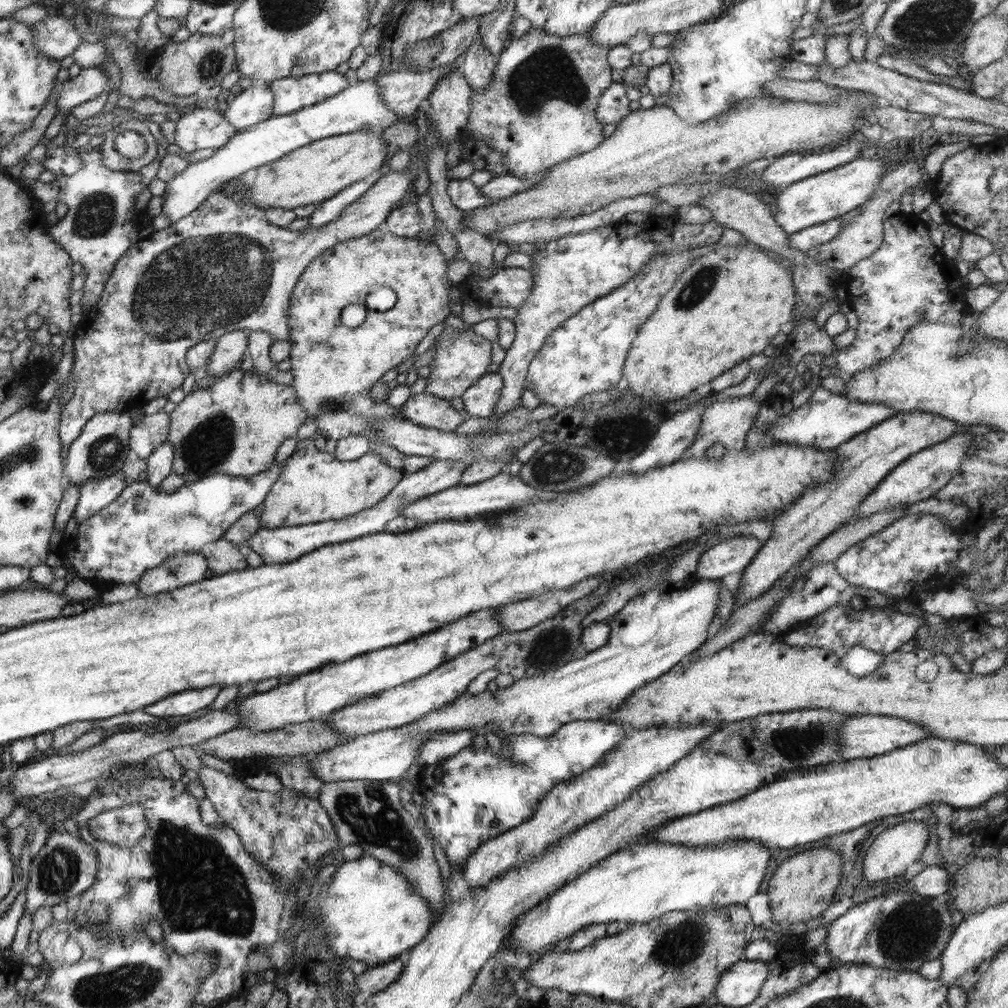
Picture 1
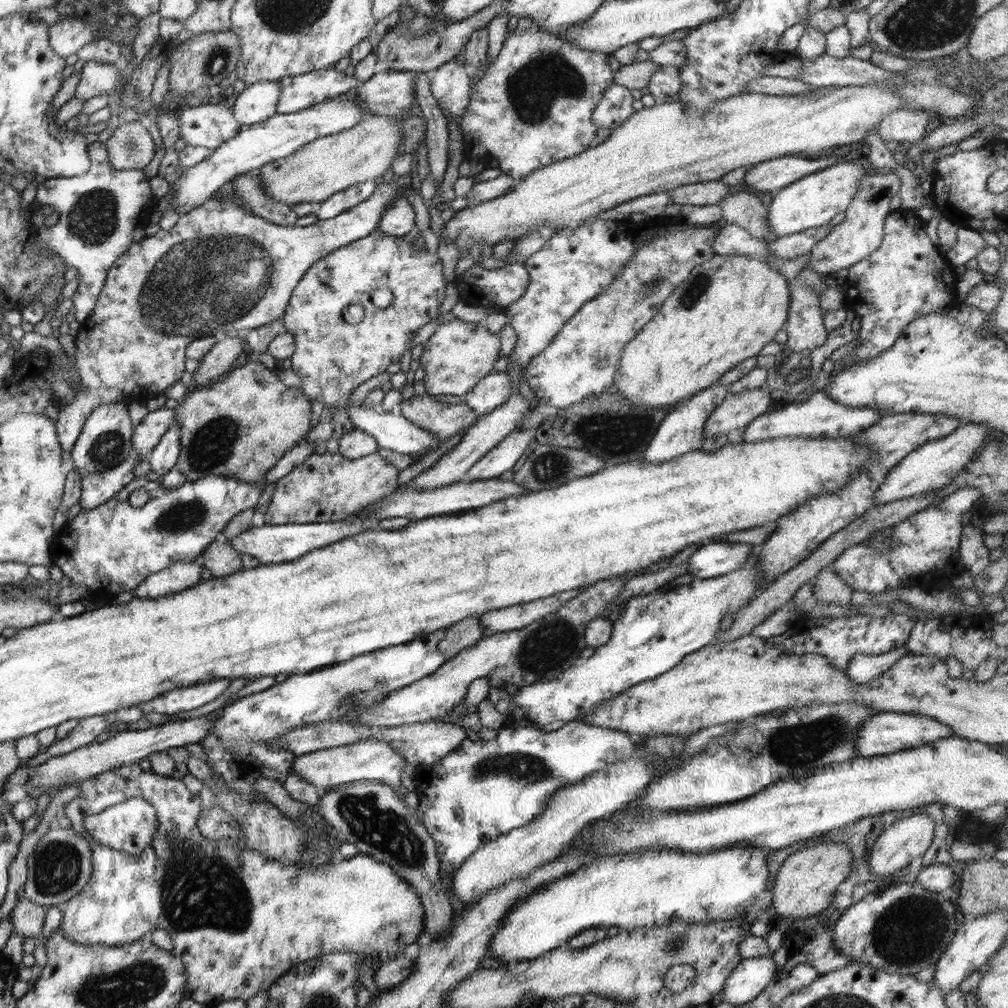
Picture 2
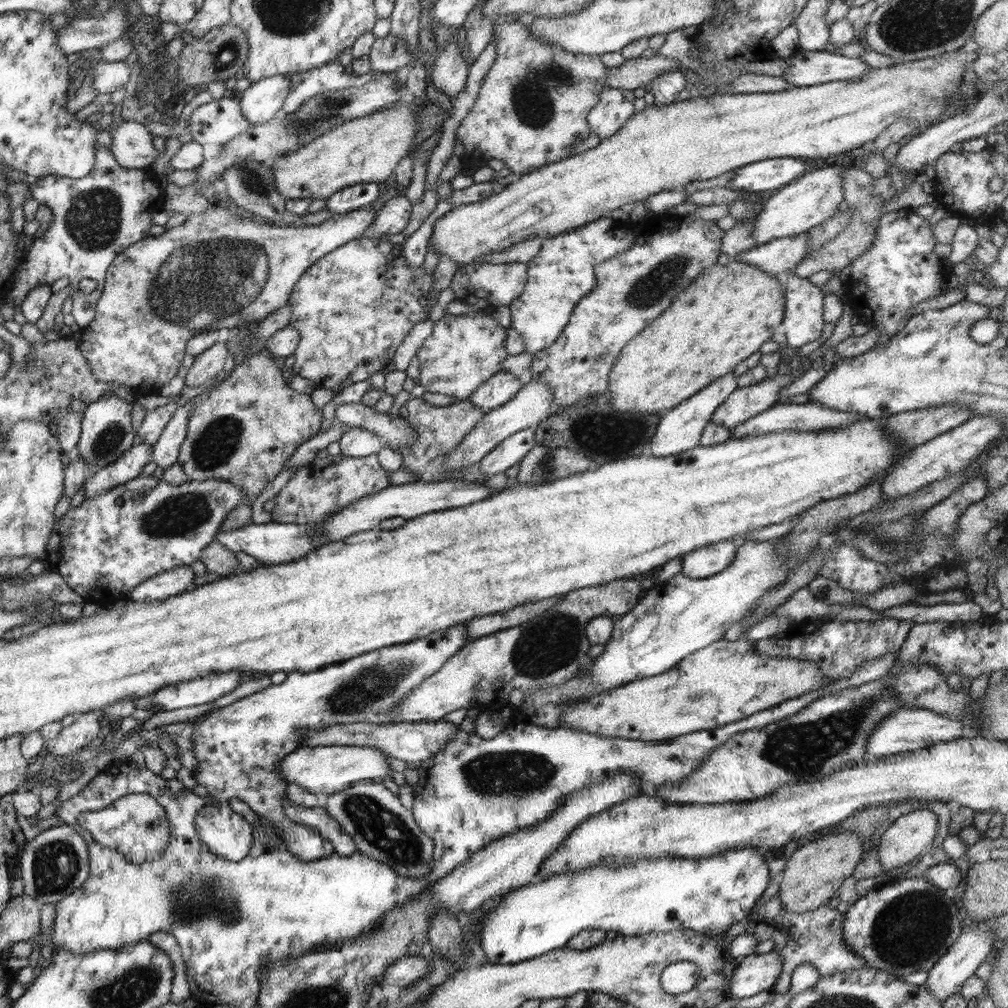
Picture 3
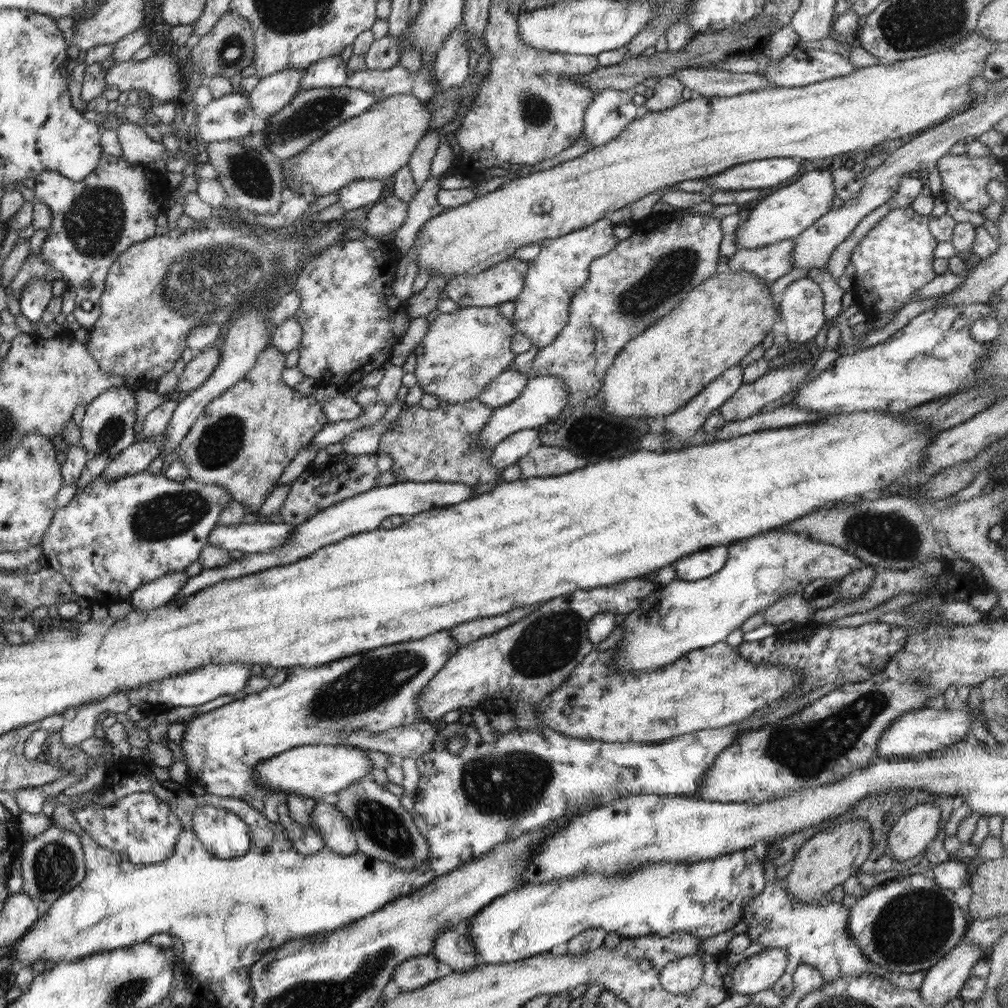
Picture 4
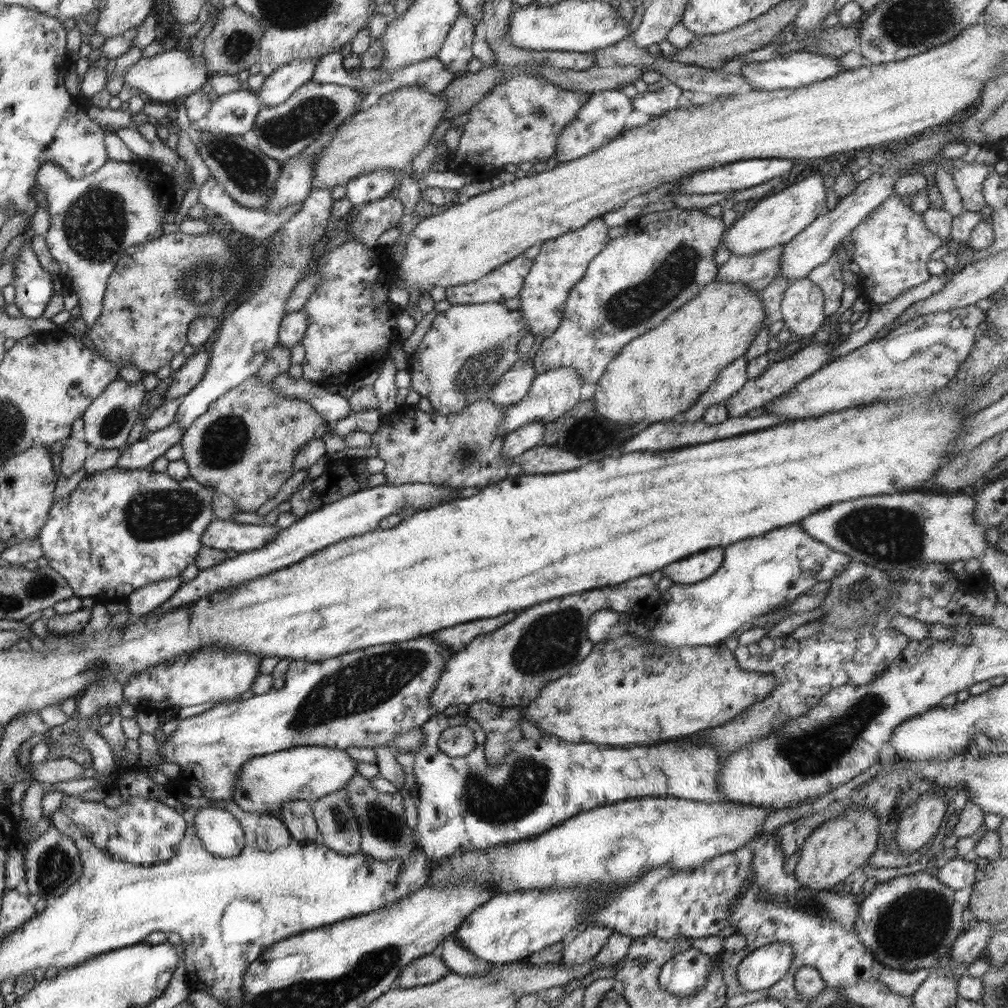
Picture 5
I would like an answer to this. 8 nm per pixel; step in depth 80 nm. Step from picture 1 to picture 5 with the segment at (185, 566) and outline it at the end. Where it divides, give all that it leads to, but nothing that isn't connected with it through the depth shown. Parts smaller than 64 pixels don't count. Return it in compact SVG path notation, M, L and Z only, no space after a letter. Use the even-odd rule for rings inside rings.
M180 577L150 583L149 586L144 586L130 594L126 600L127 609L136 617L149 614L152 610L164 605L166 600L172 598L180 586L182 586Z

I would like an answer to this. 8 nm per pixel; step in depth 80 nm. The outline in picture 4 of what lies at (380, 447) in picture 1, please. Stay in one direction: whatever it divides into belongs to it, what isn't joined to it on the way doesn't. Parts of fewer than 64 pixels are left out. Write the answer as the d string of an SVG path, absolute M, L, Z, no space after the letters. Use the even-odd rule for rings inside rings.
M368 237L332 244L300 268L289 288L301 296L301 307L293 316L303 330L297 347L300 352L297 367L305 378L314 379L316 387L335 385L342 390L347 389L372 370L382 370L391 360L393 346L400 342L412 320L407 311L407 301L400 301L392 289L392 283L402 273L402 266L403 255L392 243L380 243Z

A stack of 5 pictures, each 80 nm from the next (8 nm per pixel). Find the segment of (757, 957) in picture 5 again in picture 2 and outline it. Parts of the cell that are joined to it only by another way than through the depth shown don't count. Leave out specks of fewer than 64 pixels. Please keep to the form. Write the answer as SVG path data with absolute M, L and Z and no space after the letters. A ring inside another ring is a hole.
M773 955L743 959L726 979L720 996L730 1004L745 1005L753 1001L777 975L779 968Z

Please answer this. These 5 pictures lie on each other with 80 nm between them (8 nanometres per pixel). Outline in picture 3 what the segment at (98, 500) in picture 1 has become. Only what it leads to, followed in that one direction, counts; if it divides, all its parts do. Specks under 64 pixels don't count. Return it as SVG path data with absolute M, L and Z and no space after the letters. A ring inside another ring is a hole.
M139 442L138 446L133 446L112 464L99 467L96 474L88 477L82 484L86 499L104 494L108 492L108 489L140 477L143 474L144 466L148 464L152 456L152 447L152 445Z

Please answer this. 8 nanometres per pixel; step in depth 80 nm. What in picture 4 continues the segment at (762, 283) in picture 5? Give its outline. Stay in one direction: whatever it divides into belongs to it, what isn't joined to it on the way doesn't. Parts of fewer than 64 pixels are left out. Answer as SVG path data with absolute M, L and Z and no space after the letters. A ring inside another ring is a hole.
M791 239L758 249L738 249L728 258L728 266L732 272L745 270L771 284L793 270L794 246Z

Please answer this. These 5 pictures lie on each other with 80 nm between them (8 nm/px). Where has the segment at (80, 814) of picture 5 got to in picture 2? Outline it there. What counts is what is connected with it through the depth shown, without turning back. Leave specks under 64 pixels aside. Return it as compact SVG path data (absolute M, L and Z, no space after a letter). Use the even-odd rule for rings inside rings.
M132 797L105 808L100 814L86 815L84 825L88 834L91 834L96 842L125 852L129 856L138 856L151 845L159 822L152 803L149 803L144 797Z

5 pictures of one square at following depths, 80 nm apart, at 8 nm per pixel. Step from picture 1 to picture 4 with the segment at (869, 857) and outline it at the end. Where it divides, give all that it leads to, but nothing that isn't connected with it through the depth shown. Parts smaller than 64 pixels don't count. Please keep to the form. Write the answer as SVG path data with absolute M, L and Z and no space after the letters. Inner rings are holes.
M926 799L920 801L916 806L901 815L890 829L886 842L886 846L889 848L888 852L897 861L906 861L920 854L920 852L925 852L932 844L932 840L936 838L938 830L940 830L939 822L940 807L936 803L928 803Z

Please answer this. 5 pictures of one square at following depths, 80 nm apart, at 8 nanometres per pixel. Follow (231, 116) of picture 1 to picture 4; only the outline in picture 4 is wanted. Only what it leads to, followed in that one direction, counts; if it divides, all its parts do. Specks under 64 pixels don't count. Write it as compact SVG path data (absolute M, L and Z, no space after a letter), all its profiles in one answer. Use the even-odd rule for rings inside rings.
M290 67L261 78L253 91L246 92L255 115L268 120L273 113L281 112L299 92L305 69Z

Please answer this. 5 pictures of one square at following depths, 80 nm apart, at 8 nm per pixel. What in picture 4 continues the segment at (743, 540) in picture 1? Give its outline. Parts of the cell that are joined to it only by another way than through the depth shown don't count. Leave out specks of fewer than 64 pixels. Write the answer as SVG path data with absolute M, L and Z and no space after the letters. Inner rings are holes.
M725 546L709 547L702 551L683 556L671 566L676 571L676 579L695 582L716 574L727 561L728 549Z

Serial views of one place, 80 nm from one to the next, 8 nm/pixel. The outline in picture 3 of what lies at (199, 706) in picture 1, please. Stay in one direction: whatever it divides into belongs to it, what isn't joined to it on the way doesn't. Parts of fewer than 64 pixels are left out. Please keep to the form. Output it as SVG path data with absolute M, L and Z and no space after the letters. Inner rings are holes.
M242 672L230 674L206 674L202 678L194 678L190 682L177 682L178 686L166 686L166 690L158 690L158 694L146 697L134 697L135 708L152 710L154 713L176 708L190 708L213 702L224 694L234 692L240 686Z

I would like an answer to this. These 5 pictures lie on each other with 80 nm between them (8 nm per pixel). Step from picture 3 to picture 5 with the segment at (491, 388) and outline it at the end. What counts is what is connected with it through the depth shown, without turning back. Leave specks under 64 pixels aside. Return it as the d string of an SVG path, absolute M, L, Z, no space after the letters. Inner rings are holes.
M524 357L518 359L485 398L505 408L518 404L528 394L532 380L537 375L533 360L524 360Z

